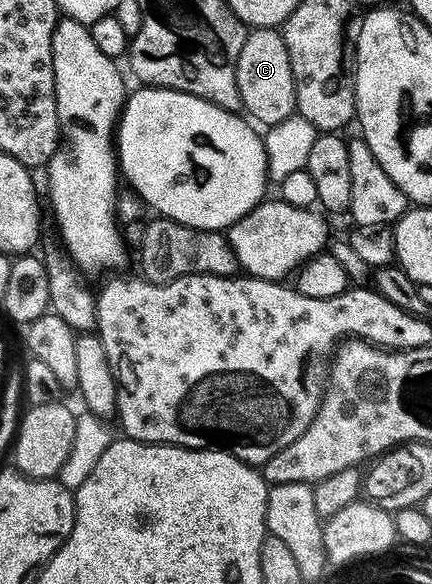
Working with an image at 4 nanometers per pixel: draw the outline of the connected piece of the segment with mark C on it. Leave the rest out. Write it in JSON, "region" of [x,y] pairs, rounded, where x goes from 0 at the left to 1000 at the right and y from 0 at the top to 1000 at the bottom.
{"region":[[[583,48],[576,53],[569,72],[560,72],[560,92],[551,92],[551,161],[560,161],[563,190],[595,214],[627,216],[681,197],[685,142],[655,53],[639,48]]]}

